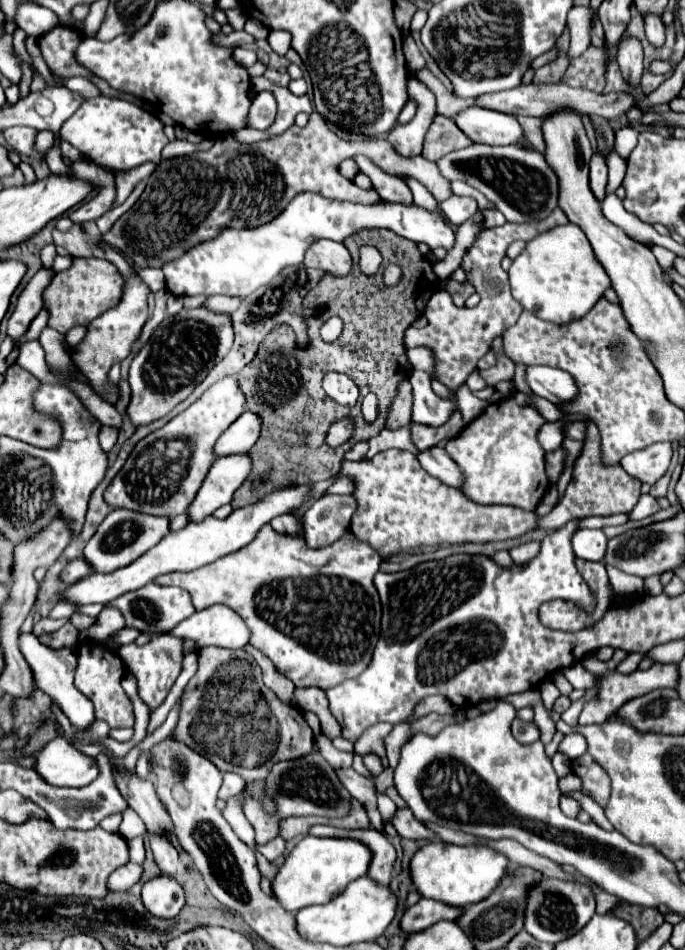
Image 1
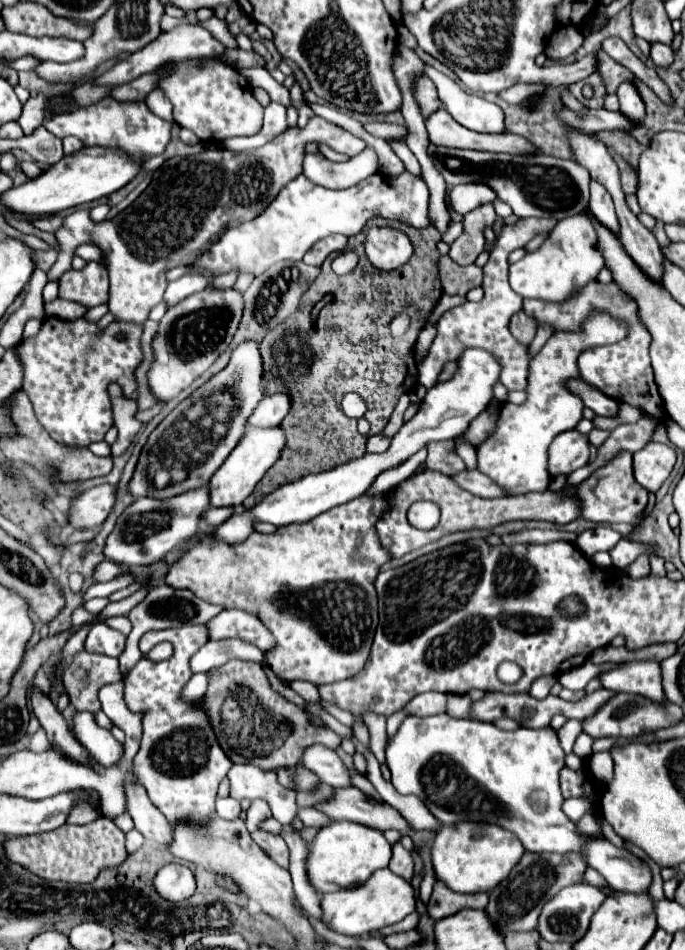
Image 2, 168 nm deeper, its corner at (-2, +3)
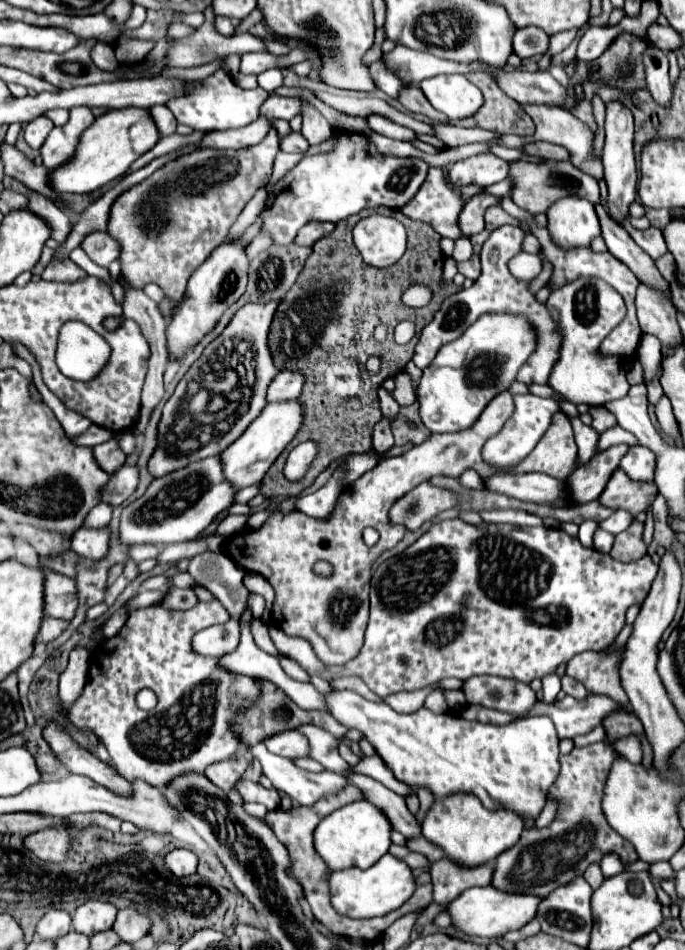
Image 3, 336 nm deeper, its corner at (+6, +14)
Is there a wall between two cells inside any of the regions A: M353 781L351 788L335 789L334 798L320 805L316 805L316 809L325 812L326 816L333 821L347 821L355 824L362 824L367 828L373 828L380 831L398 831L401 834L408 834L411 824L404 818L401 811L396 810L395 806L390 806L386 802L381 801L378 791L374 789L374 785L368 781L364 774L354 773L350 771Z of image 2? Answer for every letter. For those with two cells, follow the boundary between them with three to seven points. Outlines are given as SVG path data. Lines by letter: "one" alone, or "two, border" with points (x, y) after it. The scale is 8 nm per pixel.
A: two, border (353, 787), (361, 789), (368, 796), (380, 801)

